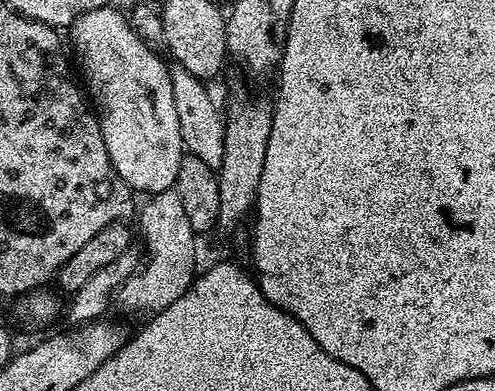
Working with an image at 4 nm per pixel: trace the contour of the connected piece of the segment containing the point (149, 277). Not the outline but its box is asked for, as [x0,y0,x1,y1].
[116,189,196,314]

